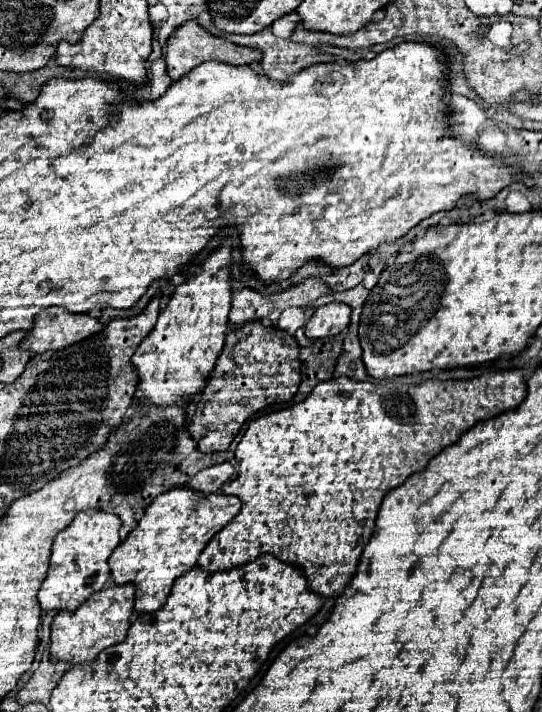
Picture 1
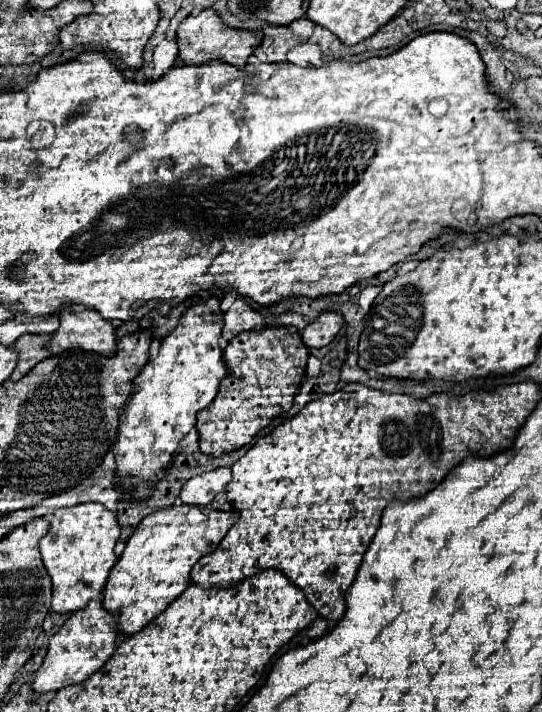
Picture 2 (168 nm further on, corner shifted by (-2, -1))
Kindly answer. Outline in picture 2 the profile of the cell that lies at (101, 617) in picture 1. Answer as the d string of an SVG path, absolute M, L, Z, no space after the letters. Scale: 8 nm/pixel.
M89 601L85 609L73 613L63 623L63 627L51 637L43 665L35 673L33 689L37 693L59 691L67 685L81 683L89 675L99 671L105 665L105 661L117 651L117 637L119 637L117 623L119 623L119 613L107 611L99 601Z

